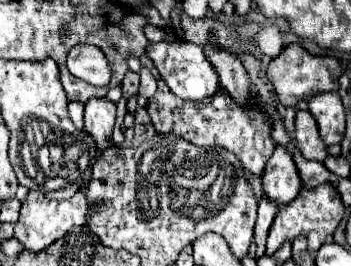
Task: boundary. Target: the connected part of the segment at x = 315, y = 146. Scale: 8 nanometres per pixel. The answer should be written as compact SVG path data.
M296 110L296 148L308 160L322 162L326 158L326 144L320 142L316 122L308 110Z

